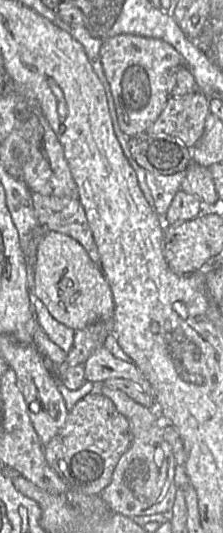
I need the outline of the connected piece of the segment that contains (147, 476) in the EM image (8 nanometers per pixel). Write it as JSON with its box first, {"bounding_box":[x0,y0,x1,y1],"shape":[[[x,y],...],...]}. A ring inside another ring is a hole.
{"bounding_box":[97,384,177,517],"shape":[[[103,384],[97,390],[111,399],[118,412],[130,423],[132,442],[120,457],[109,485],[100,493],[112,512],[127,517],[164,513],[169,515],[175,501],[177,486],[174,480],[175,458],[169,443],[163,437],[162,419],[156,409],[147,408],[124,391],[112,389]]]}

